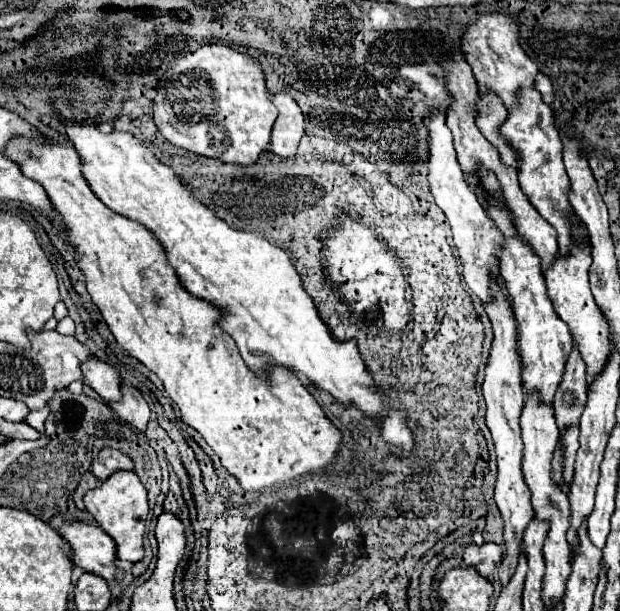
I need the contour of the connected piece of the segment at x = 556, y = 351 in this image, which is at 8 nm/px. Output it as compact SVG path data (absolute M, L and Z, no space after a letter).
M489 197L487 203L483 203L483 205L487 207L489 217L495 221L495 225L505 235L499 275L513 301L513 313L519 323L519 355L525 365L523 367L523 385L527 391L539 389L541 399L545 403L553 403L553 395L561 381L563 365L565 365L565 359L567 359L567 355L571 351L571 343L573 343L569 327L567 327L567 323L563 323L557 317L557 313L553 309L553 301L549 299L547 289L545 289L545 277L541 273L537 255L517 237L505 203L499 197Z

